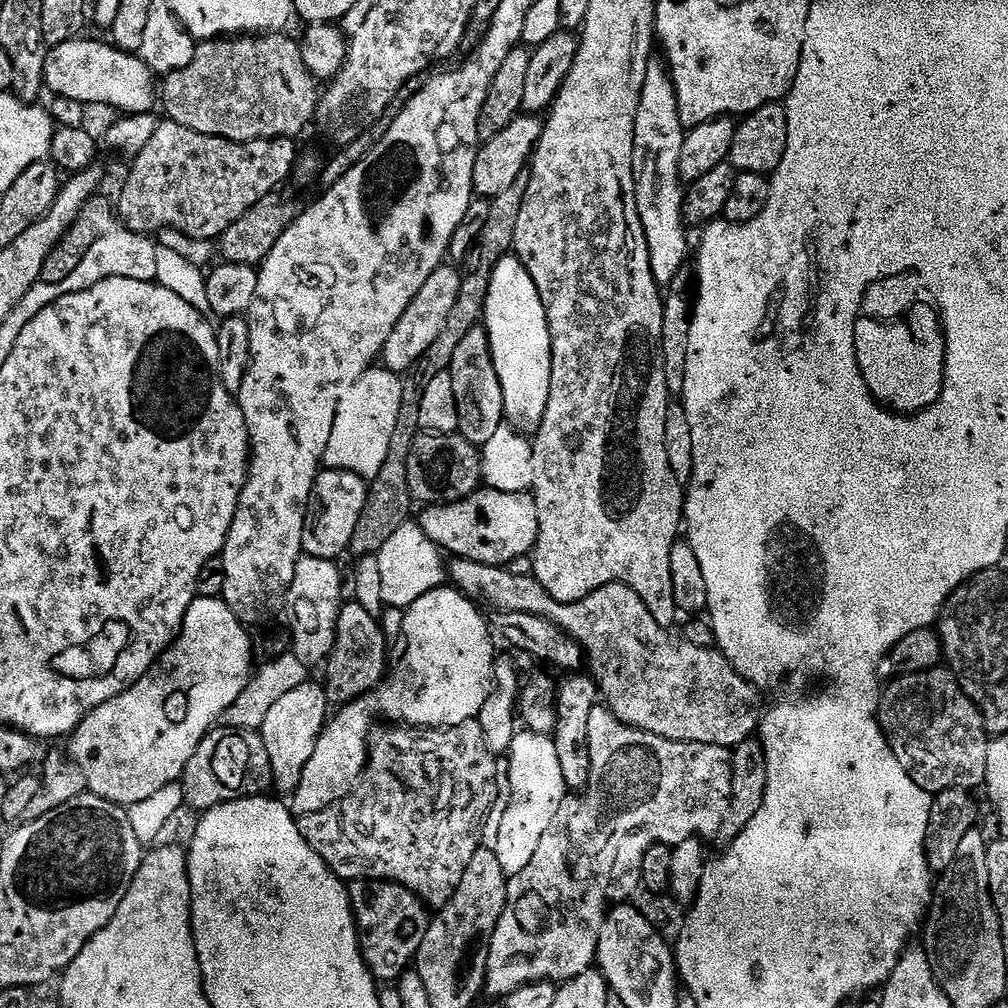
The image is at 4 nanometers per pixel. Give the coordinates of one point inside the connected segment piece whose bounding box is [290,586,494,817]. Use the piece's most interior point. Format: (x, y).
(446, 673)

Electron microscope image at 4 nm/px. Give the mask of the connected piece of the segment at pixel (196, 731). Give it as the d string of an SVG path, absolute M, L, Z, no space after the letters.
M197 598L192 601L190 610L184 619L184 625L181 626L176 639L160 655L160 659L153 664L148 674L143 676L137 684L131 684L122 694L110 698L110 702L102 702L102 706L98 706L89 716L84 717L83 722L77 726L75 732L71 733L72 748L70 747L70 755L82 770L82 774L86 774L87 791L91 795L101 796L115 804L127 806L138 802L146 802L146 798L158 794L158 790L162 790L162 786L177 783L183 777L190 758L194 758L194 754L201 742L204 741L204 737L213 731L214 725L223 717L225 710L230 706L234 706L234 702L242 694L242 690L246 690L249 680L254 675L254 667L252 668L252 640L248 637L248 632L249 629L241 624L240 619L231 612L223 599Z

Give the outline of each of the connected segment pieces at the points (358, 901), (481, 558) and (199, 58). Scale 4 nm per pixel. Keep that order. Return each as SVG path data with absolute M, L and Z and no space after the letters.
M354 880L347 885L360 934L360 952L380 982L396 982L413 967L430 923L430 909L408 888L391 880Z
M484 486L453 504L434 504L418 517L420 529L445 553L483 564L507 566L514 558L529 555L540 533L538 506L531 491L504 493Z
M272 30L267 34L237 34L231 38L219 38L206 40L197 43L196 53L194 54L194 62L190 62L190 66L186 66L182 70L172 72L162 80L162 108L166 113L167 119L178 122L182 126L186 126L190 130L194 130L198 134L210 134L211 136L221 136L227 140L233 140L239 144L245 144L251 140L278 140L281 138L296 138L299 137L299 132L304 127L313 123L316 115L316 105L318 103L318 81L313 76L311 70L306 66L306 62L302 58L302 50L299 43L290 37L284 36L283 31Z

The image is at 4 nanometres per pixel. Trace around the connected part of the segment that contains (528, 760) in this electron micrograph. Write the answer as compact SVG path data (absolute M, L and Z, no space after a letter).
M517 731L508 753L510 800L502 819L498 845L494 854L509 878L517 876L534 858L542 835L554 820L558 808L568 795L562 766L552 737L547 733Z

